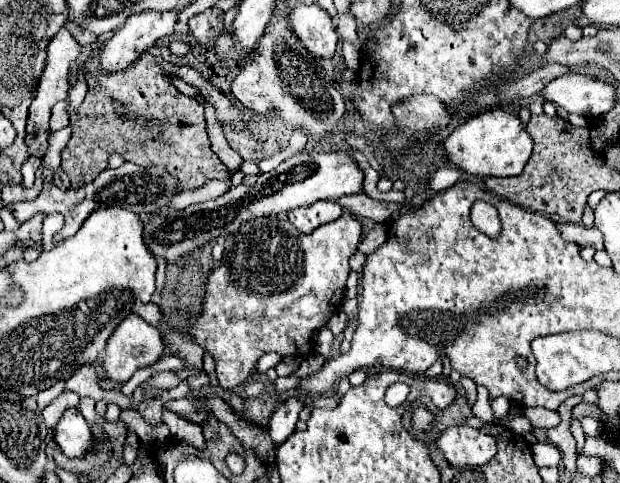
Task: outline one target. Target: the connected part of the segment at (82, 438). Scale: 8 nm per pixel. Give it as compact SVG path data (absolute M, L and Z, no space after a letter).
M68 408L54 430L54 440L70 458L82 458L92 446L92 430L78 408Z

